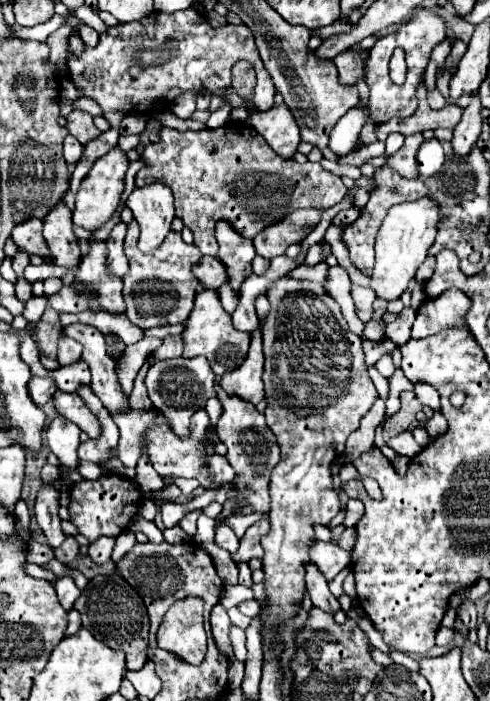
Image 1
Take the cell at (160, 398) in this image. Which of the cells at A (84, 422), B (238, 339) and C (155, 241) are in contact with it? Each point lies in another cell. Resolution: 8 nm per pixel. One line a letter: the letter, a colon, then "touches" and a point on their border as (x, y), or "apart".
A: apart
B: touches (206, 359)
C: apart

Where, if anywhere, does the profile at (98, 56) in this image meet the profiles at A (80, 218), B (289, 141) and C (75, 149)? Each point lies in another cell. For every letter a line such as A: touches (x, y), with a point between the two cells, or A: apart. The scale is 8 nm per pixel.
A: touches (87, 173)
B: touches (265, 110)
C: touches (81, 154)

